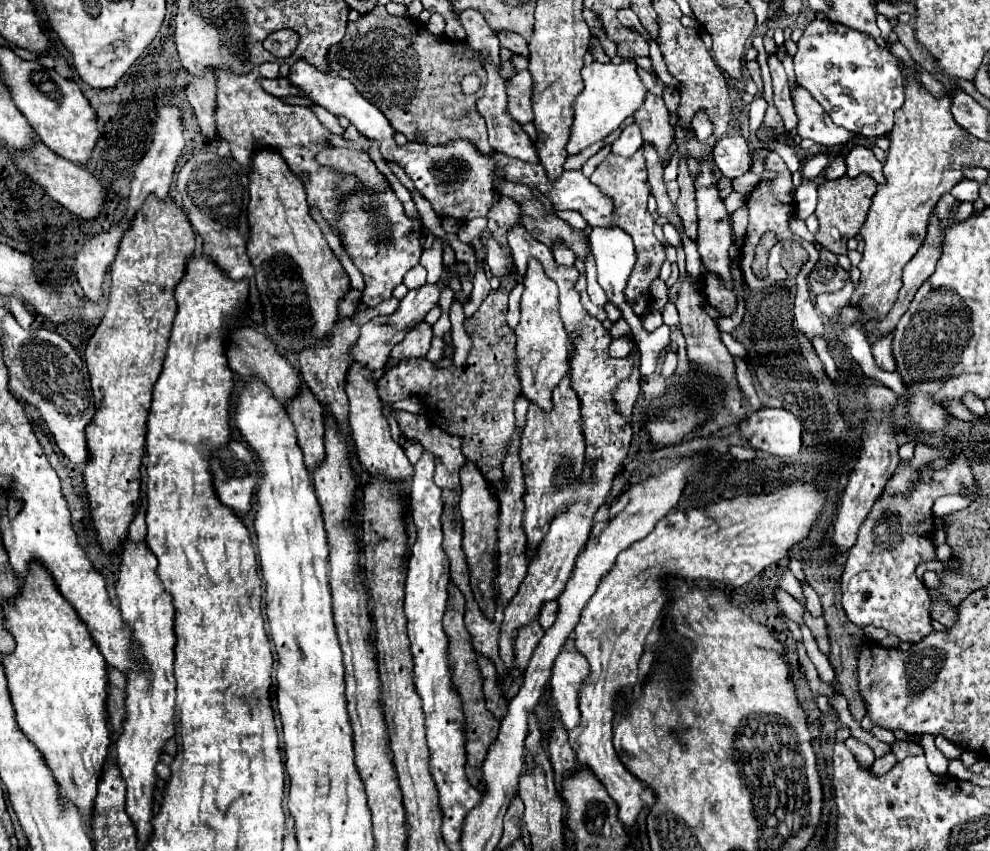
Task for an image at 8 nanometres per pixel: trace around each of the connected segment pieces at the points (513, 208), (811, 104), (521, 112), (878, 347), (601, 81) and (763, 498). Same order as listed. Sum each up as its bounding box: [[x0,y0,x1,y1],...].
[[486,196,520,246],[794,86,854,146],[508,70,532,124],[872,334,896,372],[566,60,648,154],[568,484,826,826]]

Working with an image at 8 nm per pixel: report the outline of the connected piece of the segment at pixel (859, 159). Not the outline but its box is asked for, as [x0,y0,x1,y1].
[846,144,884,184]

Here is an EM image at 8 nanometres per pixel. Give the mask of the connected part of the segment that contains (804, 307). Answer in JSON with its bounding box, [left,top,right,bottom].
[794,242,824,338]

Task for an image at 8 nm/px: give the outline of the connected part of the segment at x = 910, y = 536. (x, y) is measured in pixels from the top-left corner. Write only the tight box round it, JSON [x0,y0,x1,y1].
[840,454,974,642]

